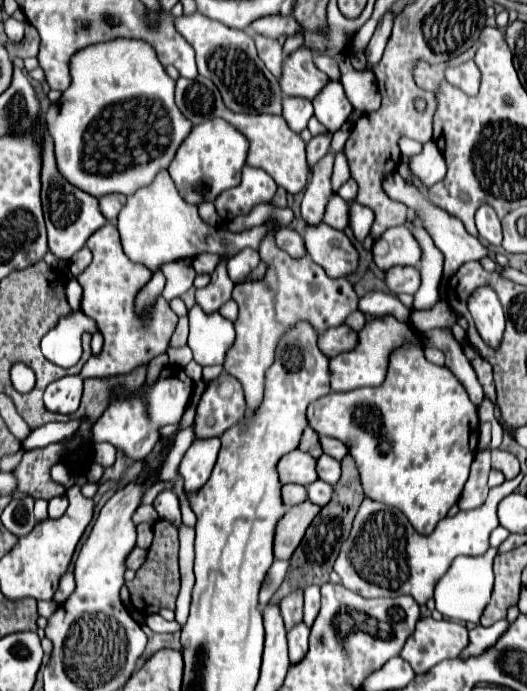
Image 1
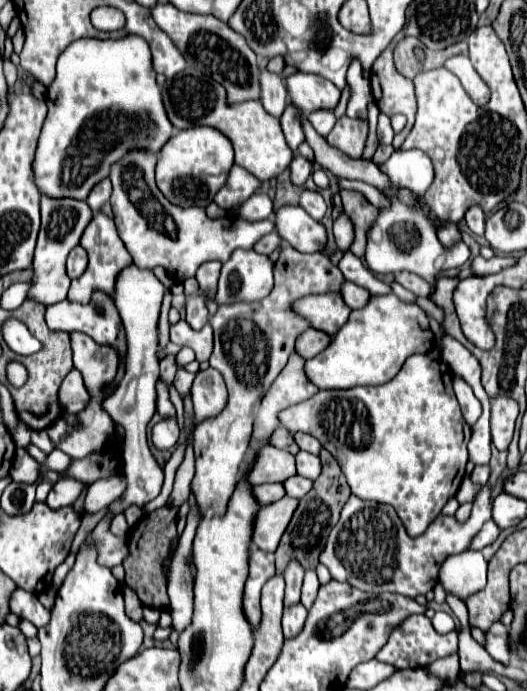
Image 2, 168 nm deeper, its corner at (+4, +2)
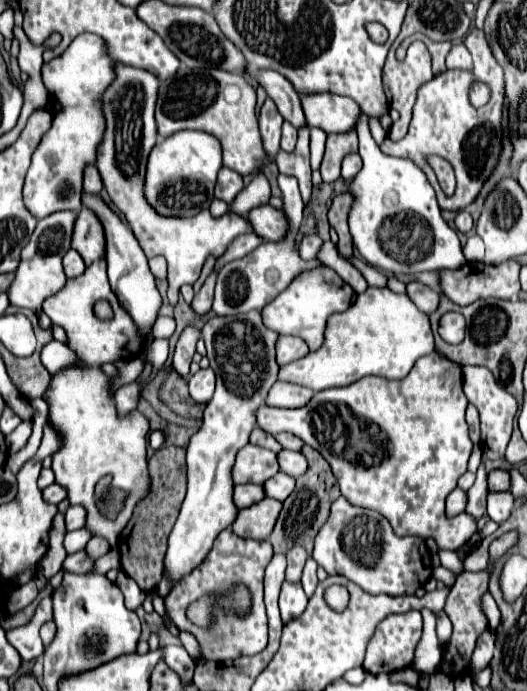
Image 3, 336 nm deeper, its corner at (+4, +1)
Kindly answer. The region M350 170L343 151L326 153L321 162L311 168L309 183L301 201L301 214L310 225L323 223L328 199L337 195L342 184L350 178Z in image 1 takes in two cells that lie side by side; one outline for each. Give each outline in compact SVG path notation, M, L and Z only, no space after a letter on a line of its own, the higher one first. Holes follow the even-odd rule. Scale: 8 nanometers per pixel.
M343 151L334 154L334 164L332 169L331 178L331 188L333 190L333 194L337 195L338 190L342 187L342 184L350 178L350 170L348 166L348 161L346 160L346 156L344 156Z
M332 152L326 153L321 162L318 162L315 168L311 168L309 183L304 189L305 192L301 201L302 217L310 225L323 223L328 199L333 196L330 177L333 172L334 158Z

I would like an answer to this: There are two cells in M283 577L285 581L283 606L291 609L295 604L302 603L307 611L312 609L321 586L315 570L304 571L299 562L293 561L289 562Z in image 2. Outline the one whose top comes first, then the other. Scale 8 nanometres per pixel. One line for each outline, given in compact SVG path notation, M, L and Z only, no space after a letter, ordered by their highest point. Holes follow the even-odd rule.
M289 562L284 571L285 595L283 606L291 609L295 604L301 603L301 588L303 586L305 571L299 562Z
M315 570L305 571L303 586L301 588L301 603L307 611L312 609L314 605L319 586L321 586L321 583L318 581Z

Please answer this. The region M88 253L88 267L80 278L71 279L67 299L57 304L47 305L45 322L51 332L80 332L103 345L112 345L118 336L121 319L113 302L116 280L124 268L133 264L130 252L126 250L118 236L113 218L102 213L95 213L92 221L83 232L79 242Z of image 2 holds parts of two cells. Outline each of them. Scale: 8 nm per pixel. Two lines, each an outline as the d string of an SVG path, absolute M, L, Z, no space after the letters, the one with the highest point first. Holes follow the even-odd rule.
M101 211L95 213L87 229L83 232L79 246L82 246L88 253L88 267L80 278L71 279L67 299L69 302L77 302L77 304L89 304L96 291L113 297L116 280L119 278L120 272L133 264L130 252L126 250L122 239L118 236L113 218Z
M96 291L89 304L62 300L47 305L45 322L51 332L80 332L103 345L112 345L121 319L113 297Z

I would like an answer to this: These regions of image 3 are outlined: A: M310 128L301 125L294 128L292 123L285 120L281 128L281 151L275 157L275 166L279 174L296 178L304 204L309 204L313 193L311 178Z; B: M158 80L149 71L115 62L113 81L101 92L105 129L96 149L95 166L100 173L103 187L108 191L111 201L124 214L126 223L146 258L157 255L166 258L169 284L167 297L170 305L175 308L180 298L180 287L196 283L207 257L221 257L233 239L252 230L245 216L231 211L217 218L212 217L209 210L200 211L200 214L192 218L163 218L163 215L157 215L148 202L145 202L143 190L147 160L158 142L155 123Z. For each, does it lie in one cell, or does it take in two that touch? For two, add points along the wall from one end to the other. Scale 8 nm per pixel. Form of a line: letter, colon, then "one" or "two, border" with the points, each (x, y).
A: two, border (297, 128), (296, 142), (293, 149), (290, 151), (281, 150)
B: one

